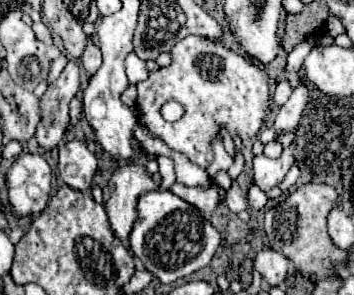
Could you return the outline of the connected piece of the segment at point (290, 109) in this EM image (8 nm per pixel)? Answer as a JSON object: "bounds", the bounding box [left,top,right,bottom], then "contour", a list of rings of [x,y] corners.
{"bounds":[274,85,308,135],"contour":[[[298,85],[294,89],[294,93],[290,95],[290,99],[286,101],[286,105],[280,109],[276,121],[274,121],[274,129],[276,129],[276,135],[284,135],[284,133],[290,133],[292,129],[298,127],[298,121],[300,121],[300,115],[304,111],[308,103],[308,87],[306,85]]]}

